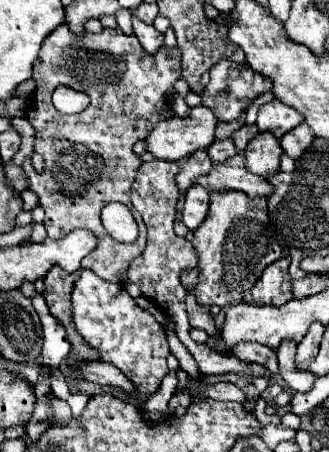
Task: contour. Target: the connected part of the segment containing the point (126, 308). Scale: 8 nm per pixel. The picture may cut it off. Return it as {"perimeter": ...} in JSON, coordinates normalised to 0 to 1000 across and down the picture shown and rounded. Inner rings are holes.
{"perimeter":[[[252,602],[222,637],[222,717],[252,752],[301,779],[307,801],[356,810],[422,858],[416,872],[392,872],[398,881],[435,889],[477,867],[489,836],[514,823],[508,748],[489,717],[447,686],[429,686],[368,628]]]}

